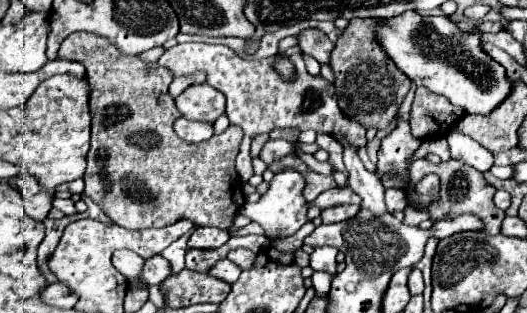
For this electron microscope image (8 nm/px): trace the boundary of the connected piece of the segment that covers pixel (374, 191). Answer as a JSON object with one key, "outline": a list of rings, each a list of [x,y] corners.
{"outline":[[[333,133],[333,139],[339,141],[343,145],[343,163],[345,163],[345,169],[349,171],[349,187],[355,189],[357,195],[361,195],[361,207],[367,207],[371,209],[375,215],[381,215],[387,211],[385,207],[385,201],[383,201],[383,183],[373,177],[373,173],[369,173],[359,155],[357,155],[357,147],[351,145],[343,133]]]}

